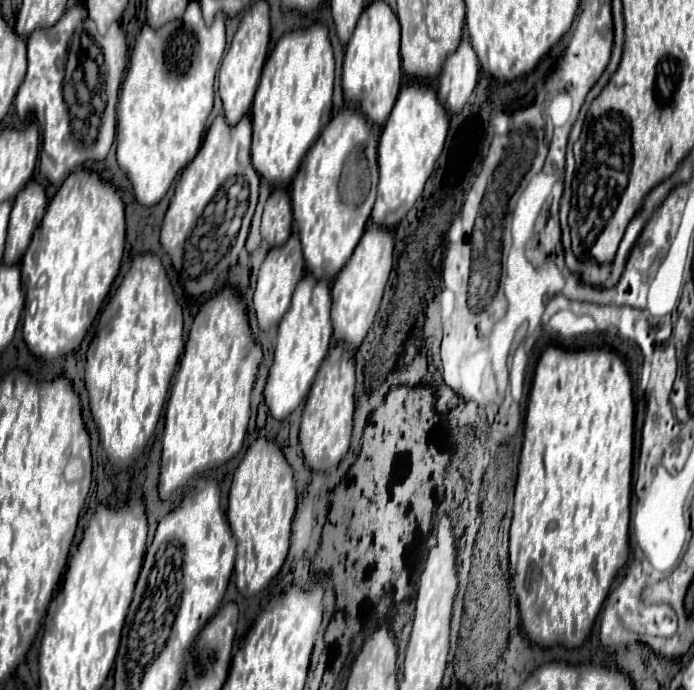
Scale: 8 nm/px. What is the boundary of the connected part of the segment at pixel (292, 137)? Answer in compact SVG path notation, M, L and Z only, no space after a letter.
M321 23L287 31L269 53L251 105L255 171L273 185L289 185L301 159L331 119L333 95L333 47L329 31Z

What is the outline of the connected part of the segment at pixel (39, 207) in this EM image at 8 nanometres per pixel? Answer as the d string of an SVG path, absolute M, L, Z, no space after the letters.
M31 179L31 183L27 183L27 187L23 187L23 191L19 191L19 195L15 197L15 203L9 215L7 245L5 245L5 257L3 257L7 265L21 261L33 231L41 223L45 207L47 207L45 189L41 183Z

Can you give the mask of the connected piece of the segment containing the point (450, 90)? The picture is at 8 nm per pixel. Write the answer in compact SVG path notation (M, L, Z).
M467 35L459 41L459 47L447 57L439 79L439 101L453 115L463 109L479 77L479 61Z

